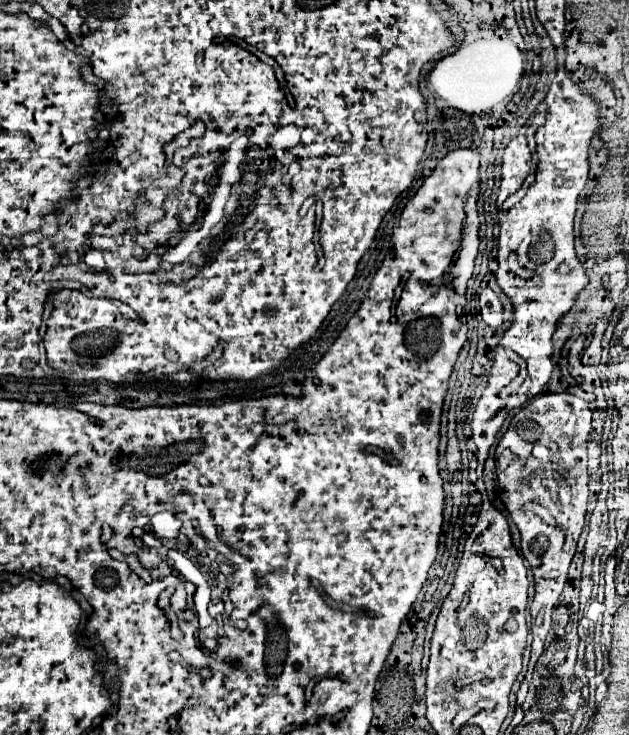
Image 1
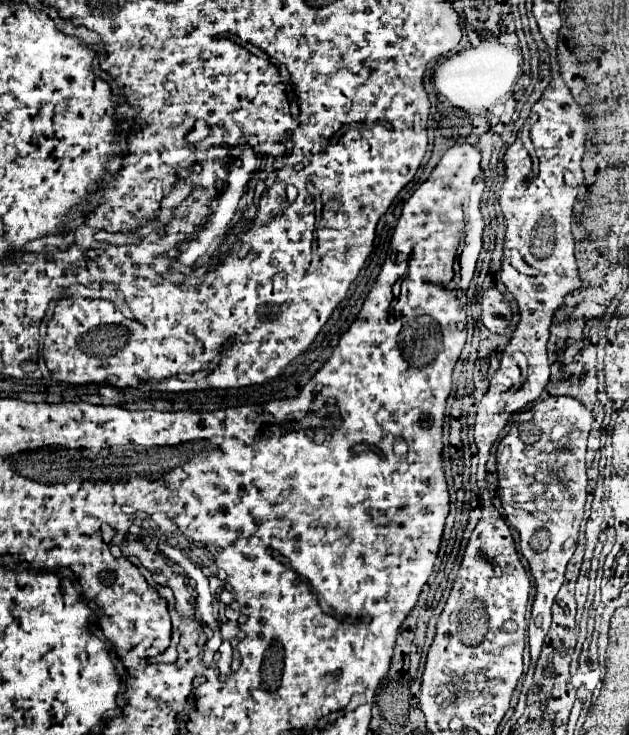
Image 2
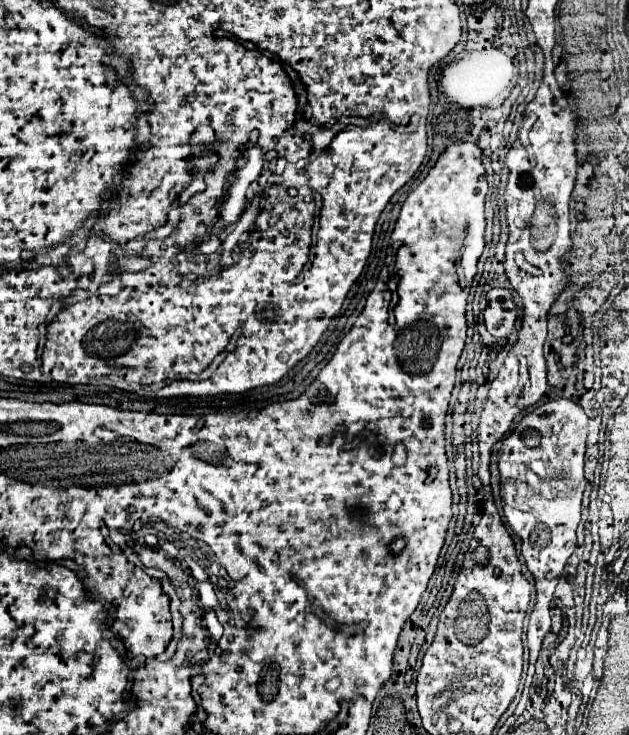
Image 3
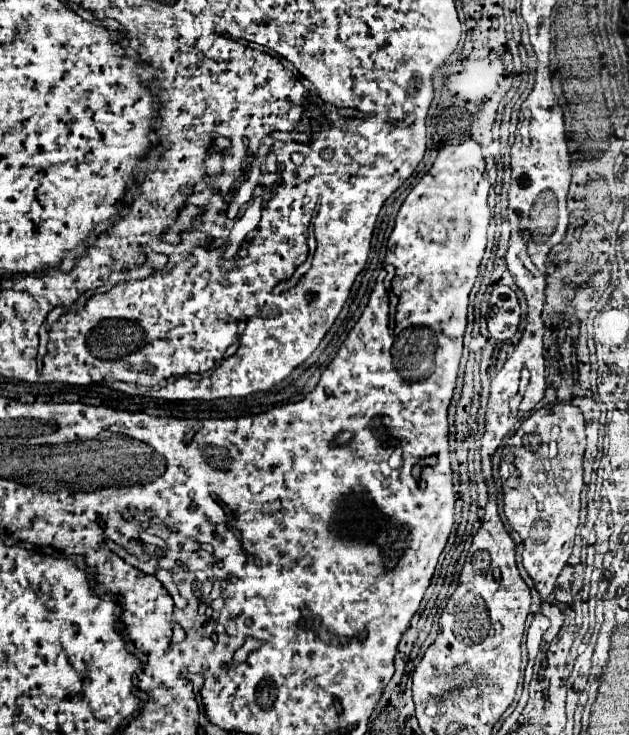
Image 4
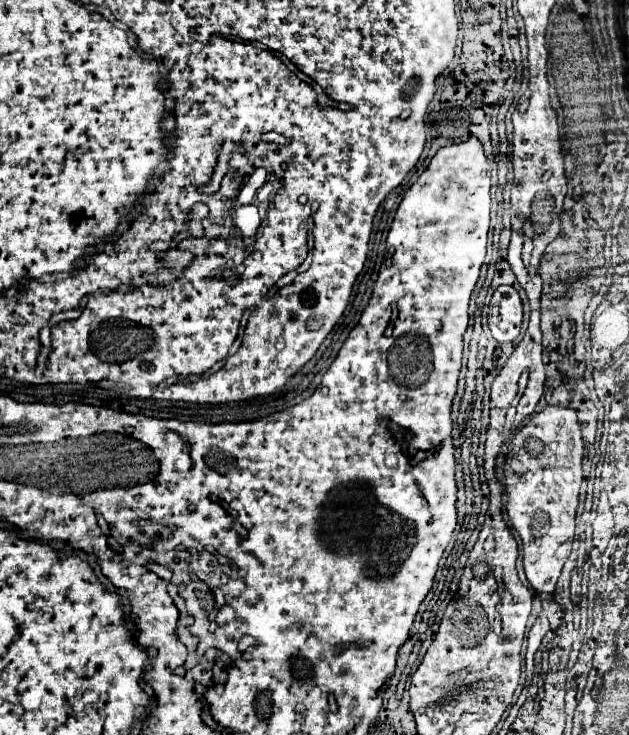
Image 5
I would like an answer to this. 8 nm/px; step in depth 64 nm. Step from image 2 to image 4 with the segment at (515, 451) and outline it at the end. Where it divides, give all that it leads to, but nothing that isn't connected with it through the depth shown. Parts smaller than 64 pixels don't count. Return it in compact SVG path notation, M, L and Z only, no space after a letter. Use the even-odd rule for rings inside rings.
M552 402L532 412L502 448L500 478L504 496L504 514L508 524L520 534L524 552L522 562L545 600L556 586L566 560L572 554L580 492L582 492L582 456L586 448L584 416L580 408L568 402ZM536 614L536 618L532 620L532 624L528 628L528 634L526 634L526 646L528 646L528 658L530 658L528 664L534 662L534 658L538 654L540 640L542 640L542 634L548 630L548 626L550 626L550 620L542 614Z

